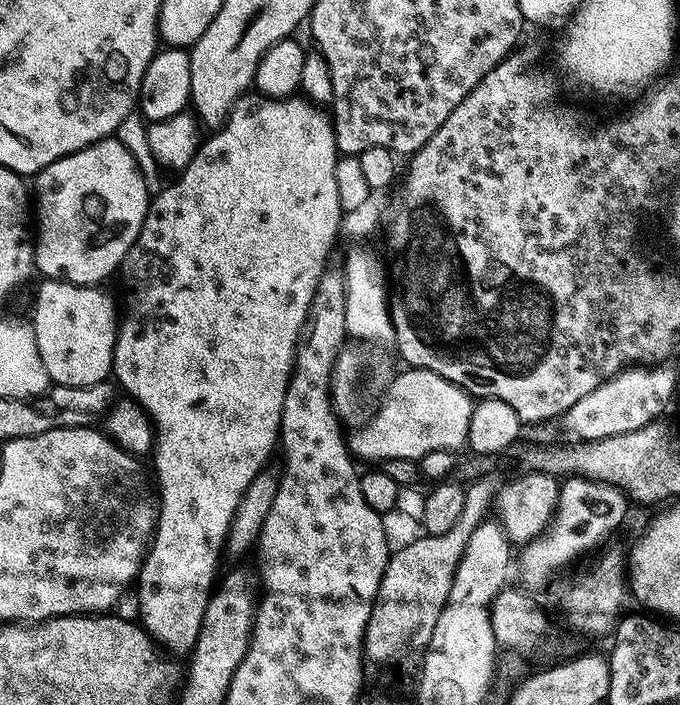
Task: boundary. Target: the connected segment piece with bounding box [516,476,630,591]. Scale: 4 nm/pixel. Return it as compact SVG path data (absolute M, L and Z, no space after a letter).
M586 476L567 477L560 485L556 513L552 515L547 529L519 549L516 567L518 566L520 580L525 585L522 586L527 591L540 590L564 564L578 559L591 548L599 549L611 532L619 530L628 508L630 509L630 501L621 488L607 484L604 480L589 480Z

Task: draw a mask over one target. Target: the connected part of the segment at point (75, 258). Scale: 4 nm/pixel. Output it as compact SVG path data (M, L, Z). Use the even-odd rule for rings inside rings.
M115 136L108 137L100 140L98 143L88 145L83 150L78 152L72 152L70 155L66 155L61 159L55 160L46 166L43 170L37 173L34 183L34 202L38 204L38 210L36 209L36 237L34 240L33 252L35 254L35 269L45 279L61 280L67 284L86 285L93 287L103 283L111 273L112 275L117 271L121 262L124 260L126 254L130 250L130 246L138 238L138 234L141 233L142 222L145 221L146 214L148 213L148 207L151 204L150 186L145 182L144 176L137 168L137 162L134 160L132 152L127 150L122 142Z

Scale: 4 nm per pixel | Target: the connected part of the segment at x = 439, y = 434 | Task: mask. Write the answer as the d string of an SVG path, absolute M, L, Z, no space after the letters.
M406 368L389 381L381 406L368 419L364 429L349 435L349 452L359 461L381 464L386 459L420 461L430 451L459 453L468 442L473 397L454 382L421 368Z

